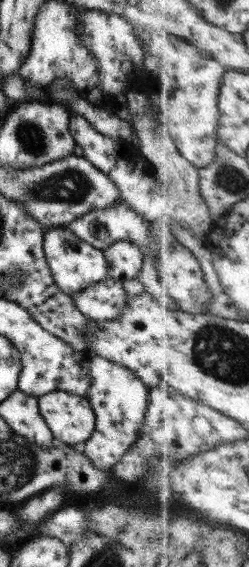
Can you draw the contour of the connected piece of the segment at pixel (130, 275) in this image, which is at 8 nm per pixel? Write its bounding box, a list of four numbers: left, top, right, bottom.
[102,239,143,282]

